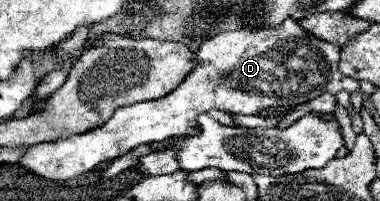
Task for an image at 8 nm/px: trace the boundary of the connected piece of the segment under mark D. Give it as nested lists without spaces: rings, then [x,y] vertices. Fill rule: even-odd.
[[[290,18],[274,30],[238,28],[234,32],[220,32],[200,46],[192,72],[164,98],[124,106],[116,110],[104,126],[88,134],[32,146],[22,154],[18,164],[46,180],[66,182],[90,172],[100,162],[120,158],[140,144],[166,140],[170,136],[198,134],[196,116],[212,108],[228,114],[256,114],[256,110],[272,106],[298,106],[324,92],[358,92],[358,80],[344,76],[338,70],[338,62],[340,48],[304,34],[300,24]]]

